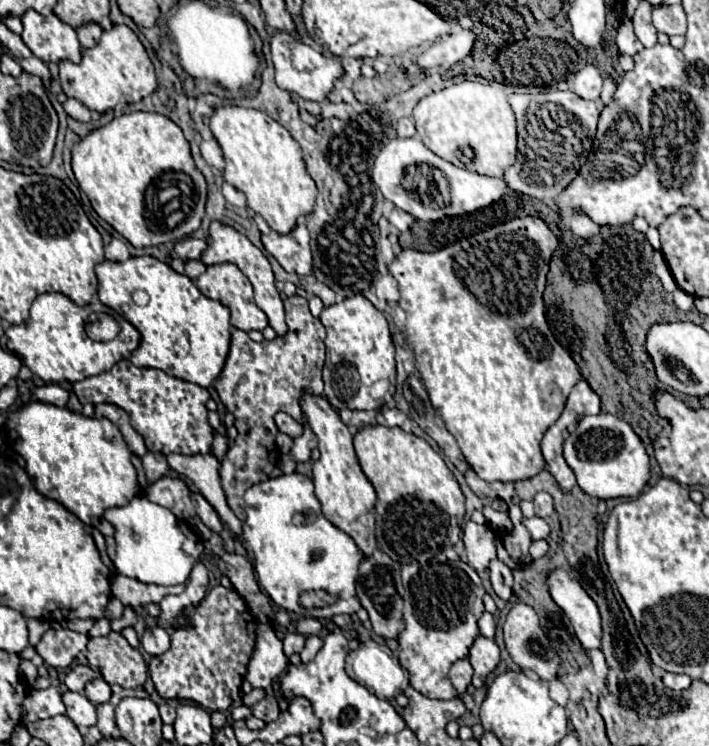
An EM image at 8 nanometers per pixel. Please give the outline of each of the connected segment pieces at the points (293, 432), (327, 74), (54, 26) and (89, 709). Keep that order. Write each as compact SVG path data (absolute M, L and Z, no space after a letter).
M279 411L279 413L275 415L275 423L277 423L279 431L285 433L285 435L289 435L289 437L299 437L299 435L303 433L303 425L297 423L293 417L289 417L289 415L283 413L283 411Z
M275 31L271 35L271 55L273 55L273 65L275 65L275 81L281 89L297 93L303 99L309 101L325 101L327 95L333 91L335 81L339 81L343 77L343 67L335 57L325 57L319 51L311 49L309 45L297 41L293 35L289 33L281 33Z
M33 9L25 11L21 21L23 21L21 39L33 51L35 57L43 59L45 63L49 61L59 63L63 59L79 63L81 45L73 27L69 27L55 15L43 17Z
M65 691L63 693L63 703L67 707L67 717L81 729L87 729L91 725L97 723L97 715L95 715L95 705L83 695L83 693L75 693L75 691Z

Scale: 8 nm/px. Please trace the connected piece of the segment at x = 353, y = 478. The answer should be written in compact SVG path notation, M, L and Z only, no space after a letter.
M303 395L303 413L313 429L313 433L319 439L319 461L313 463L313 483L315 483L315 495L321 501L323 515L341 531L347 531L357 543L357 547L371 557L377 549L375 541L375 489L371 481L361 471L361 465L357 461L357 455L353 451L353 435L349 433L347 425L339 419L339 415L331 409L331 405L325 401L325 397L311 397Z

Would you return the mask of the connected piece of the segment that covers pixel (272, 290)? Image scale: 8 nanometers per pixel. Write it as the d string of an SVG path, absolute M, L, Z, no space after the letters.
M213 221L209 225L209 241L207 241L207 249L201 255L201 261L205 265L215 265L215 263L235 263L251 281L253 291L255 291L255 303L257 307L267 315L269 325L275 329L277 335L285 335L287 333L287 323L285 323L285 313L283 313L283 301L279 297L279 291L275 287L275 277L271 271L271 265L267 261L267 257L237 229L233 229L231 225L225 225L221 221Z

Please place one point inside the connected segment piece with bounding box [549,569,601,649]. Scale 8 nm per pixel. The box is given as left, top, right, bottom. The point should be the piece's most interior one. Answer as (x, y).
(566, 592)

